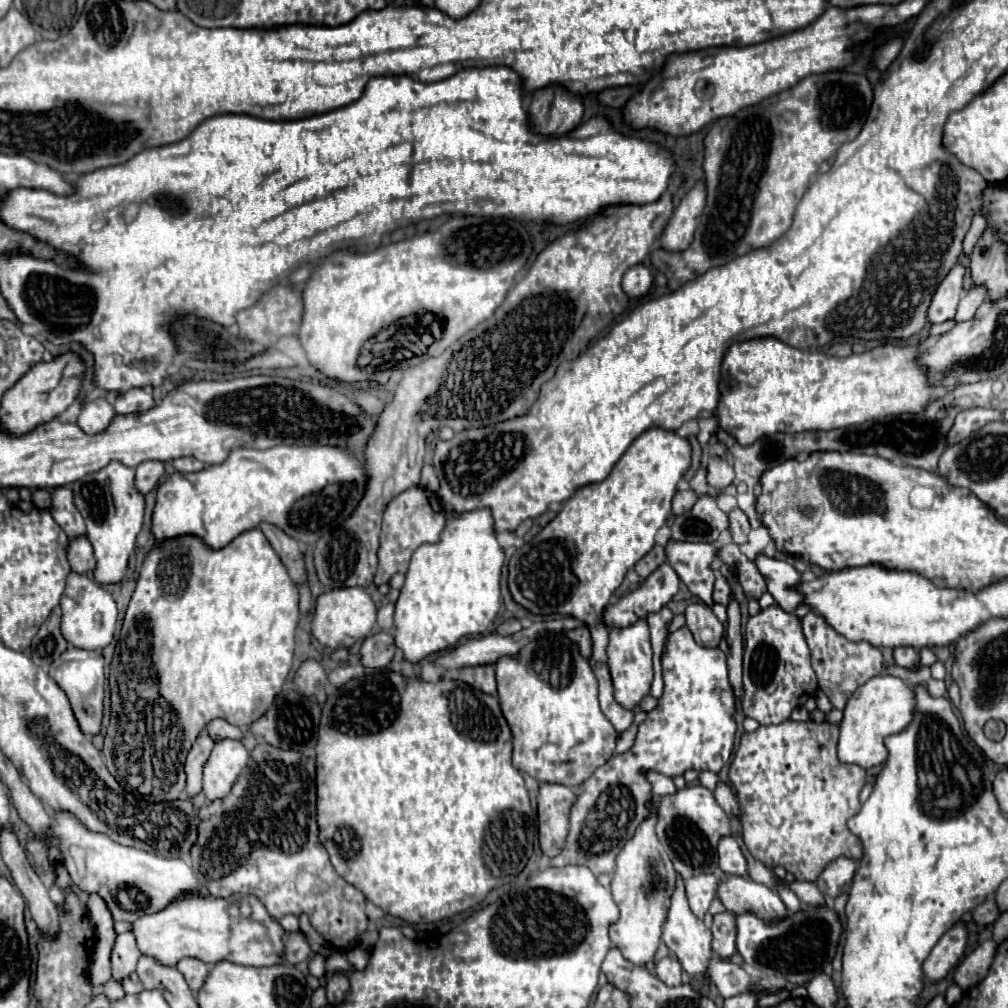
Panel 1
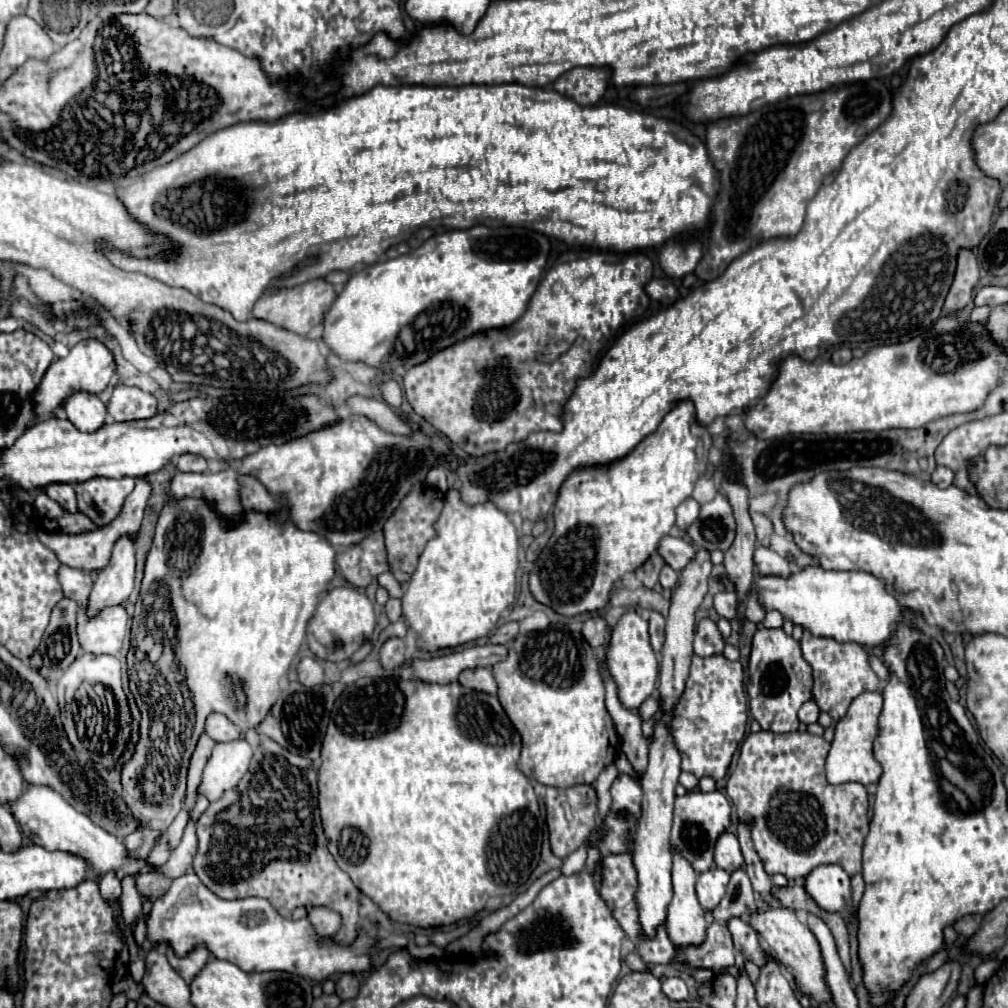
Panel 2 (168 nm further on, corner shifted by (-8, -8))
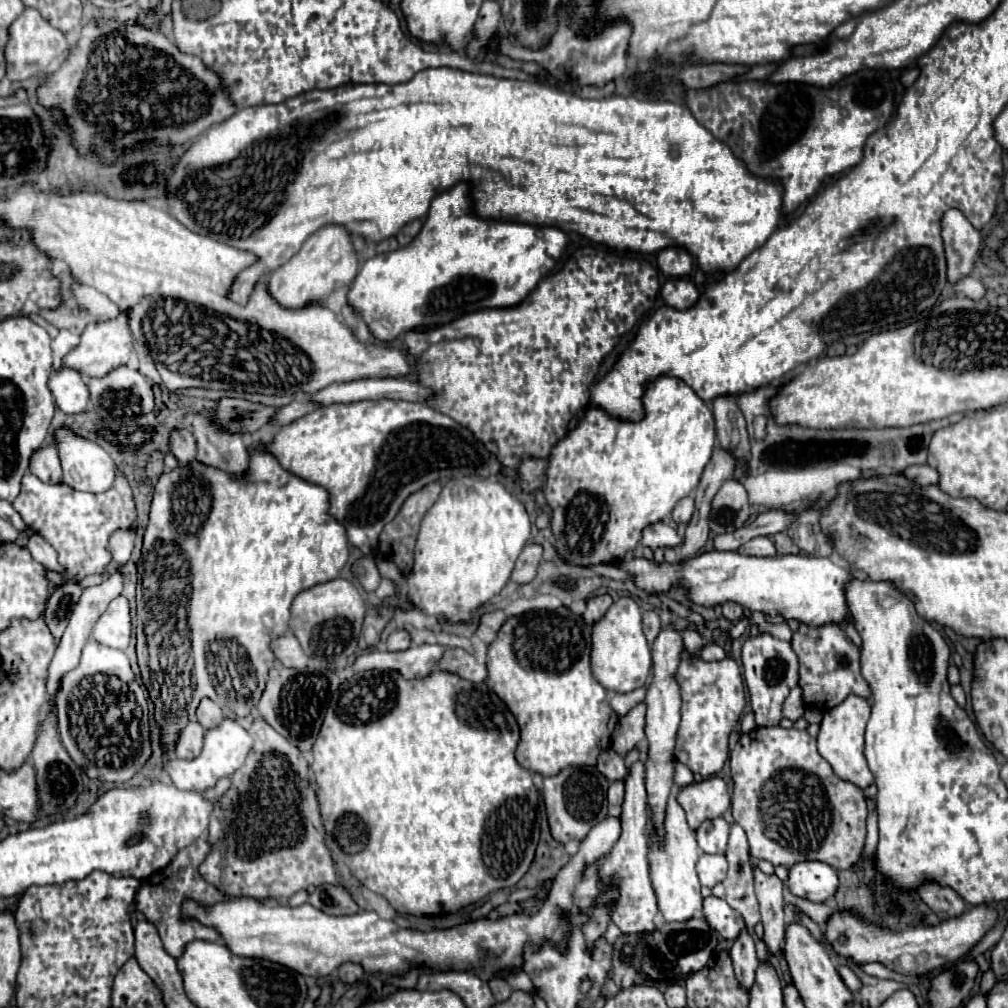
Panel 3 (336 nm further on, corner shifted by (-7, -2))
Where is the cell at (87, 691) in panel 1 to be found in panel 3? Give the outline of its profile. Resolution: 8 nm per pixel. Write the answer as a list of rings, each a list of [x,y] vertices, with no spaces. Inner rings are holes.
[[[89,641],[83,649],[79,665],[61,679],[55,707],[61,743],[71,759],[89,777],[103,777],[111,783],[123,783],[129,781],[149,759],[151,745],[147,727],[147,691],[135,679],[123,651]],[[111,677],[119,685],[111,685]]]

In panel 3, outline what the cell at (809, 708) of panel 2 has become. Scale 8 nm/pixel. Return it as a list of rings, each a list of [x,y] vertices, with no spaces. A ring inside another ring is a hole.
[[[795,687],[791,691],[791,695],[787,697],[785,705],[783,705],[783,715],[791,721],[797,721],[799,717],[803,717],[805,713],[805,701],[803,701],[803,691],[799,687]]]

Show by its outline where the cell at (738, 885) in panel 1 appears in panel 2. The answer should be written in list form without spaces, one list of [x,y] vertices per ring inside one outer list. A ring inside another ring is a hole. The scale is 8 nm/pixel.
[[[768,907],[762,913],[750,915],[750,925],[766,939],[770,951],[780,961],[780,965],[784,965],[794,975],[796,989],[800,993],[808,995],[812,1001],[818,1001],[818,1003],[832,1003],[832,995],[826,985],[826,969],[820,955],[820,945],[816,937],[812,935],[812,931],[804,923],[798,921],[794,911],[784,909],[784,907],[778,907],[778,909]]]

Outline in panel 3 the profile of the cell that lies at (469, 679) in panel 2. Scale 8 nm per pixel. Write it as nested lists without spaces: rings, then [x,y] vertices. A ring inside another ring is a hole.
[[[447,649],[443,655],[443,665],[439,669],[455,673],[471,683],[483,683],[487,679],[487,669],[485,665],[479,665],[475,657],[463,649]]]

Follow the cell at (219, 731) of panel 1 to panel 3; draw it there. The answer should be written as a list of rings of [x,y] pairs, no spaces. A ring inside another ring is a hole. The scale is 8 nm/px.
[[[203,699],[199,709],[197,709],[197,721],[203,725],[203,729],[215,729],[223,723],[225,713],[221,709],[221,705],[217,705],[211,699]]]

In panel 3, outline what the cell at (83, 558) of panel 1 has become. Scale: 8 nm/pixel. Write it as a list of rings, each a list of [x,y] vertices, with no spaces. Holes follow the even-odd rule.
[[[135,525],[129,529],[117,529],[111,537],[109,537],[109,553],[113,557],[113,565],[125,565],[131,557],[133,545],[135,545]]]

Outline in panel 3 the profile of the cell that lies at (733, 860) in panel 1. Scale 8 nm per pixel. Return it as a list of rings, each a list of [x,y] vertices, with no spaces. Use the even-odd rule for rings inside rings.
[[[723,817],[705,821],[697,831],[697,843],[705,853],[711,855],[725,855],[727,851],[727,841],[729,841],[729,823]]]

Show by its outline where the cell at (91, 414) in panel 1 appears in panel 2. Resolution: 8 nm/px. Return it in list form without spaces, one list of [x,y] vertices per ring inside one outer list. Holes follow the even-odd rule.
[[[74,391],[64,401],[62,409],[66,411],[68,419],[86,433],[92,433],[104,425],[106,419],[106,405],[92,393]]]

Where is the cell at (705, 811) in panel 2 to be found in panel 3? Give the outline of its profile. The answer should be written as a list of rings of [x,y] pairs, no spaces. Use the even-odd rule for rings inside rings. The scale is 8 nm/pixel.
[[[711,777],[701,783],[687,785],[679,791],[677,803],[687,813],[687,823],[695,831],[707,819],[721,817],[729,807],[729,791],[721,777]]]

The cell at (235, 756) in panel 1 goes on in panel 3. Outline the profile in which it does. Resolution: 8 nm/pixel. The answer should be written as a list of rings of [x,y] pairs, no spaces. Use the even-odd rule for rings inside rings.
[[[225,719],[223,725],[217,729],[209,729],[205,733],[205,745],[201,755],[195,761],[183,761],[183,759],[171,759],[165,765],[165,771],[173,779],[177,789],[183,791],[205,791],[207,787],[213,787],[219,779],[233,775],[239,767],[243,767],[243,761],[247,759],[247,753],[251,751],[251,735],[233,719]]]

